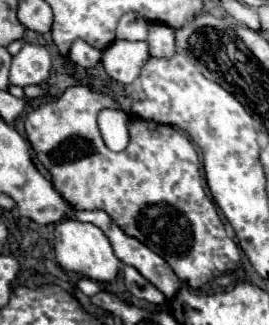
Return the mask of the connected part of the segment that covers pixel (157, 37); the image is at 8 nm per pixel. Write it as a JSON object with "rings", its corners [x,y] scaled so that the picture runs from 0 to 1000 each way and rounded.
{"rings":[[[599,68],[554,74],[554,166],[576,178],[628,178],[651,166],[651,92]]]}

